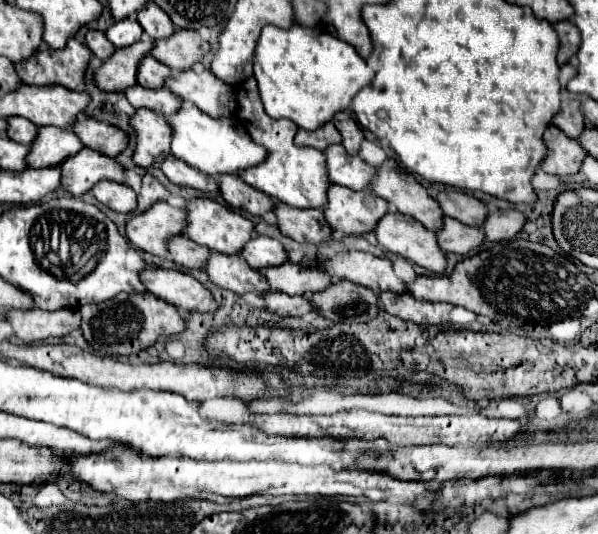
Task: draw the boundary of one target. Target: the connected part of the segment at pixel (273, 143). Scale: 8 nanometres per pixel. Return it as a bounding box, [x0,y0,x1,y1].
[238,77,330,209]

